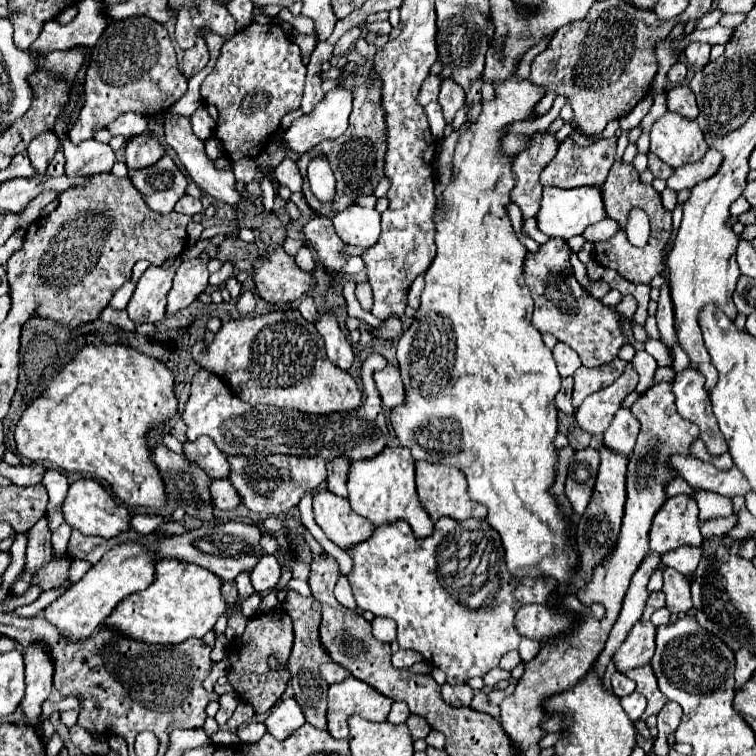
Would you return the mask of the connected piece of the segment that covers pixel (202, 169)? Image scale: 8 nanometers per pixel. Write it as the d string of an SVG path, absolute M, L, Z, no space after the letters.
M165 115L165 123L163 123L163 129L165 129L165 143L167 147L171 147L179 161L183 163L183 167L187 169L189 177L205 191L209 193L211 197L219 199L219 201L225 201L229 205L241 205L241 195L235 191L235 177L233 177L233 171L229 169L217 169L215 163L207 157L205 153L205 147L203 147L203 141L197 139L191 131L191 121L189 117L183 117L183 115Z

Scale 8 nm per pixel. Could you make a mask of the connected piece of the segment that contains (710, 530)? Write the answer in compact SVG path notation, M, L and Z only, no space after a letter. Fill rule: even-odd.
M733 512L729 517L719 517L707 521L700 529L703 539L709 539L717 535L728 533L738 521L736 512Z

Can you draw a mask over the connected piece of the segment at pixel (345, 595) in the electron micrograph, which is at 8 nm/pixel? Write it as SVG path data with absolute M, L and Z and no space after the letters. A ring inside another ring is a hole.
M339 577L339 581L337 581L337 587L335 587L335 599L341 603L341 605L345 605L345 607L349 607L349 609L355 609L357 605L355 605L355 599L353 599L353 593L351 593L351 585L349 585L349 581L347 581L347 577Z

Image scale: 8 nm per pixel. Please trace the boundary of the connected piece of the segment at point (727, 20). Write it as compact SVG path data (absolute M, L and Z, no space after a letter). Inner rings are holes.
M744 13L725 14L719 20L719 24L723 27L734 30L745 20L745 18L746 14Z

